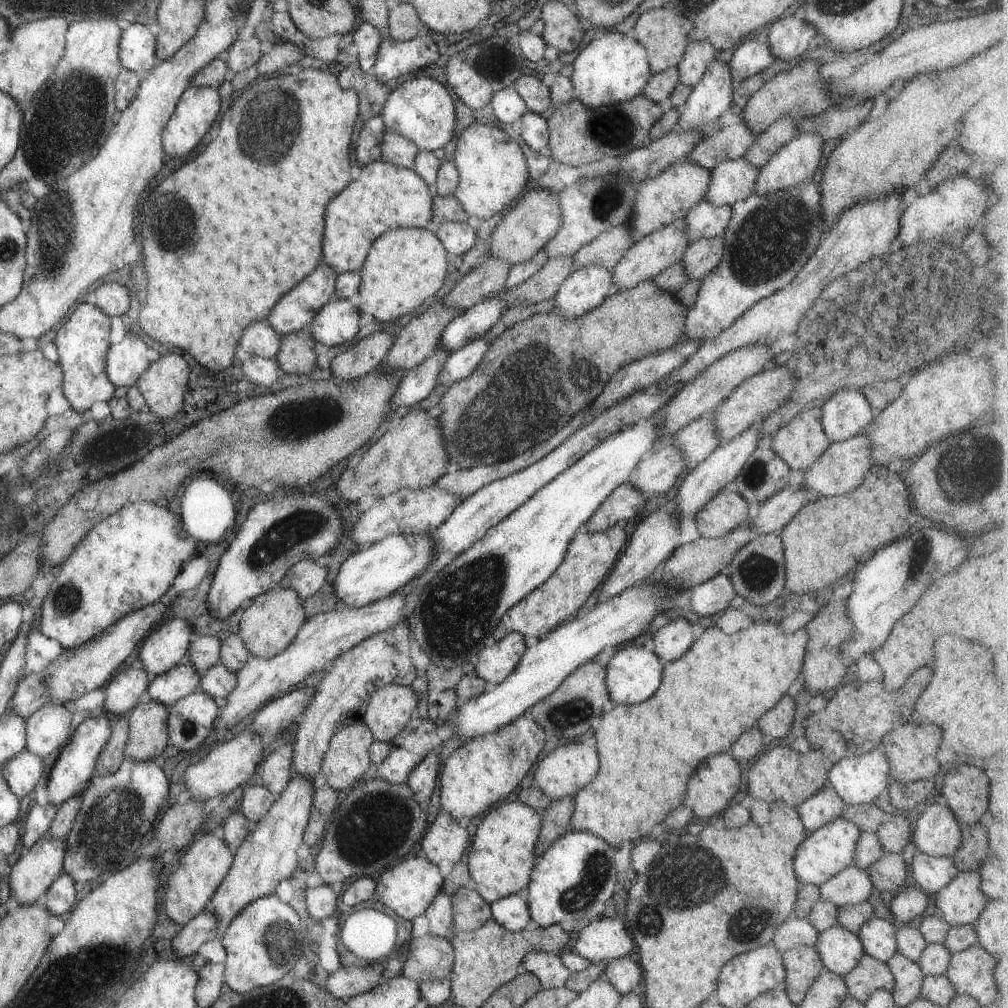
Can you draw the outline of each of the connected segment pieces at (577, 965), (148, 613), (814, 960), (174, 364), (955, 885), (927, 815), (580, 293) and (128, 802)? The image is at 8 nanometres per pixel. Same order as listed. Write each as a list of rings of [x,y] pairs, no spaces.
[[[599,916],[584,927],[576,927],[577,938],[573,942],[573,952],[563,950],[561,964],[570,973],[585,970],[590,963],[612,961],[629,955],[634,942],[627,936],[626,923],[619,917]]]
[[[157,600],[153,604],[126,614],[80,647],[63,649],[56,659],[41,660],[41,664],[37,668],[28,670],[19,679],[7,707],[13,714],[27,718],[34,710],[43,706],[43,703],[73,703],[75,699],[94,688],[103,687],[115,674],[115,670],[131,656],[133,648],[139,646],[141,641],[153,630],[154,624],[161,620],[161,616],[167,612],[166,606]]]
[[[800,946],[781,953],[784,968],[783,988],[788,999],[797,1006],[805,996],[806,990],[821,971],[822,962],[814,946]]]
[[[166,353],[149,363],[135,387],[157,418],[167,419],[182,409],[187,398],[188,366],[180,353]]]
[[[958,871],[949,884],[935,893],[937,914],[949,926],[973,923],[985,903],[976,871]]]
[[[933,799],[911,824],[910,840],[921,853],[951,857],[961,842],[960,827],[950,808]]]
[[[587,265],[567,275],[551,297],[559,317],[574,319],[603,302],[611,286],[611,273],[599,265]]]
[[[124,758],[115,772],[105,776],[94,773],[80,796],[78,813],[63,840],[65,852],[62,858],[61,873],[48,886],[42,897],[43,906],[50,915],[57,916],[72,909],[75,904],[77,882],[80,884],[89,882],[100,874],[105,875],[124,869],[134,861],[139,848],[146,842],[162,811],[169,806],[166,801],[168,790],[168,778],[154,760],[130,761]]]

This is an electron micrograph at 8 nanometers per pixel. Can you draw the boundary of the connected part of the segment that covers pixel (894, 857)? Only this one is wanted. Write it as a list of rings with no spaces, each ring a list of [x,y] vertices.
[[[883,853],[879,860],[872,862],[866,871],[873,888],[882,895],[892,895],[904,886],[905,863],[901,853]]]

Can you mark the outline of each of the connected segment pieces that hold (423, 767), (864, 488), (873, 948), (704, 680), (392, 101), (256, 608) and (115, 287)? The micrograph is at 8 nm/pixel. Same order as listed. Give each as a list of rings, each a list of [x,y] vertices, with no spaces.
[[[429,753],[425,755],[415,768],[409,773],[405,784],[411,789],[413,798],[423,804],[427,800],[437,784],[437,772],[439,772],[438,755]]]
[[[873,464],[863,482],[845,494],[817,497],[804,504],[781,529],[779,538],[784,562],[784,588],[791,600],[801,594],[822,594],[837,584],[837,578],[847,574],[857,562],[867,560],[877,548],[903,536],[909,530],[907,518],[914,516],[908,488],[898,473],[887,471],[886,465]]]
[[[871,916],[859,927],[856,935],[864,954],[884,963],[896,953],[895,931],[887,920]]]
[[[762,617],[753,620],[745,630],[739,630],[739,632],[733,632],[733,634],[723,634],[719,628],[705,623],[704,632],[699,638],[693,641],[693,646],[691,646],[681,658],[676,658],[664,664],[660,674],[661,684],[659,684],[657,692],[651,694],[651,698],[647,698],[647,700],[641,702],[641,704],[633,704],[633,706],[623,706],[623,704],[609,705],[606,707],[607,710],[611,708],[609,712],[605,712],[605,709],[603,709],[601,722],[599,722],[599,726],[597,726],[597,729],[594,731],[595,748],[597,748],[597,756],[599,756],[599,768],[593,780],[583,788],[580,788],[572,796],[574,809],[570,816],[569,829],[588,832],[601,837],[601,840],[604,840],[613,848],[617,848],[621,843],[625,843],[625,840],[627,840],[627,842],[633,842],[633,840],[639,840],[639,838],[647,836],[649,830],[651,830],[655,824],[659,824],[671,810],[675,810],[675,806],[682,804],[681,800],[683,800],[685,784],[687,784],[687,780],[691,778],[693,770],[695,770],[709,754],[719,754],[726,751],[743,731],[754,726],[759,716],[767,712],[774,704],[777,704],[778,700],[781,700],[787,688],[791,686],[791,682],[799,677],[806,640],[807,633],[804,628],[797,629],[792,633],[783,633],[779,630],[777,622]]]
[[[430,77],[405,80],[389,91],[379,116],[385,129],[404,136],[418,148],[411,169],[425,184],[432,187],[437,169],[442,163],[433,155],[433,150],[447,144],[455,128],[455,101],[451,99],[445,86]]]
[[[277,586],[250,600],[239,615],[237,632],[227,635],[218,650],[218,663],[232,673],[236,673],[249,656],[267,660],[286,649],[306,619],[295,591]]]
[[[101,282],[100,286],[96,287],[83,296],[83,302],[96,306],[108,317],[118,317],[127,312],[130,294],[123,285],[115,282]]]

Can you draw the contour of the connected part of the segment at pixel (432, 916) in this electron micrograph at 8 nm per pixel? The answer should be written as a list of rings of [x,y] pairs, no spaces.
[[[443,890],[439,891],[431,904],[422,912],[427,919],[429,934],[449,939],[452,936],[452,901]]]

